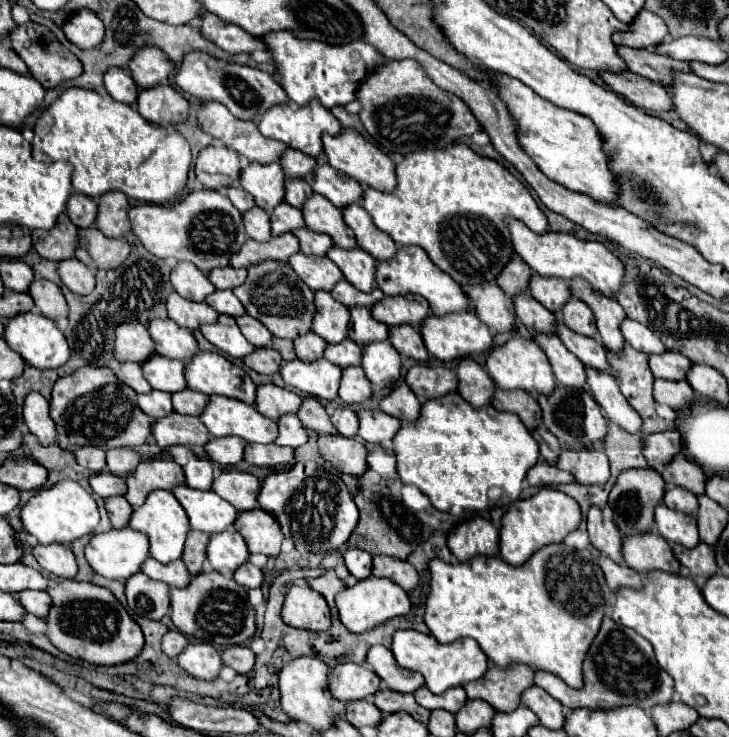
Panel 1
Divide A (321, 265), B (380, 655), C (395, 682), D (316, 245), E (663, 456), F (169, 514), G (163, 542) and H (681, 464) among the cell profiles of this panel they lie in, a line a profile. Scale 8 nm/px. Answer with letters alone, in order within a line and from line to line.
A
B C
D
E
F G
H

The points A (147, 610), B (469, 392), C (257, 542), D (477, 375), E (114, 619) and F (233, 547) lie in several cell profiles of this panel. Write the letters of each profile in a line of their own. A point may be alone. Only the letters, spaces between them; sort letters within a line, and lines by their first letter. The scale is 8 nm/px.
A
B D
C
E
F

